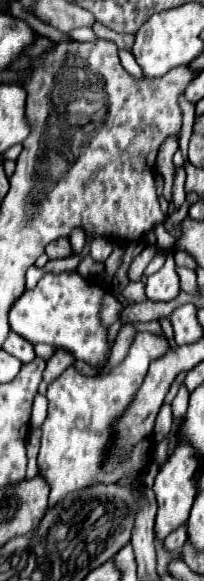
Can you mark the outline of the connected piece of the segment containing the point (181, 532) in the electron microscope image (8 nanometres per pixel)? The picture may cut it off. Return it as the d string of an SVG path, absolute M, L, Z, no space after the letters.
M180 525L178 529L174 529L174 531L164 539L164 547L166 547L168 551L176 551L176 549L180 549L186 541L188 541L186 525Z

